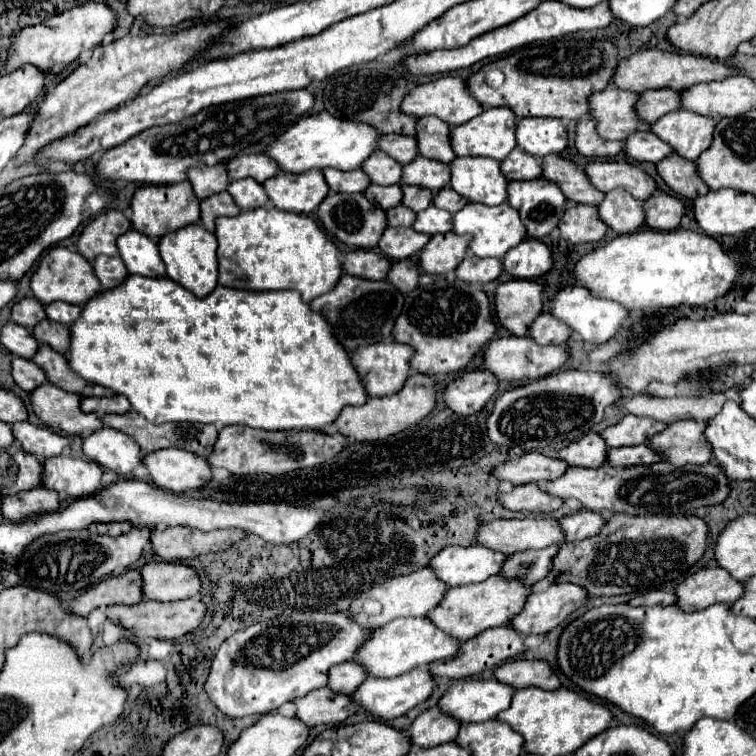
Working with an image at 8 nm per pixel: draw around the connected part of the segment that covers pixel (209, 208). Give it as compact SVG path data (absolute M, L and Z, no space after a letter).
M227 191L215 193L201 201L201 225L207 227L207 231L215 231L215 219L221 215L239 215L241 209L233 203L233 197Z

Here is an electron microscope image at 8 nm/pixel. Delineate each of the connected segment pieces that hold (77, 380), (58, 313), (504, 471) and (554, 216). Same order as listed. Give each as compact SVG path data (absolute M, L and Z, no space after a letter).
M41 345L37 355L33 357L33 361L47 373L47 379L65 389L65 391L71 391L71 393L81 393L83 397L101 397L101 395L107 395L111 397L113 391L101 387L101 385L93 385L85 379L81 379L79 375L75 375L73 371L69 371L69 361L65 355L53 351L49 345Z
M55 301L55 303L49 303L45 307L45 313L47 313L47 317L51 321L59 321L63 325L71 325L81 315L81 309L83 307L79 307L79 305L69 305L69 303L63 303L63 301Z
M527 453L517 461L505 461L493 467L491 475L499 481L509 481L513 485L523 483L545 483L549 479L557 479L567 469L567 463L541 455L541 453Z
M525 179L509 183L509 205L521 213L527 235L543 239L561 221L567 201L557 183L547 179Z

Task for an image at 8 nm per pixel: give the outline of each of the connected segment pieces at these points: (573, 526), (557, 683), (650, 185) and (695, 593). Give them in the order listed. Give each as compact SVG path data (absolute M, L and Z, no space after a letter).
M581 509L581 511L573 513L573 515L563 517L559 523L561 523L561 529L567 535L565 541L577 541L577 539L597 535L597 531L601 531L601 527L607 523L607 519L597 511Z
M515 659L507 661L495 669L495 679L513 685L517 689L523 687L541 687L541 689L559 689L561 687L561 673L557 673L547 661L527 661Z
M595 161L589 163L585 171L591 183L603 193L609 193L613 189L625 189L635 199L645 201L657 189L653 177L649 177L643 169L625 161Z
M705 567L687 577L677 589L677 605L685 611L707 609L715 603L735 603L745 591L743 583L733 579L721 567Z

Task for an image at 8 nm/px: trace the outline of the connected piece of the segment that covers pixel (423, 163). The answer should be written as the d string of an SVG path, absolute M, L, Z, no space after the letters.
M417 157L413 163L403 167L401 185L419 185L431 191L439 191L449 185L449 165L437 163L433 159Z

